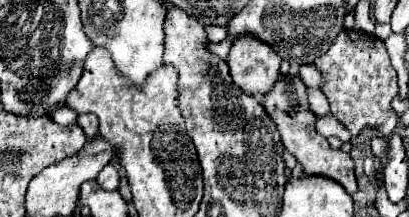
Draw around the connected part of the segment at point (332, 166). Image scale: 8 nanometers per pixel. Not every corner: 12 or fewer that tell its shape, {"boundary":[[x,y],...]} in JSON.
{"boundary":[[299,77],[263,97],[285,149],[305,175],[357,191],[351,155],[315,131]]}

